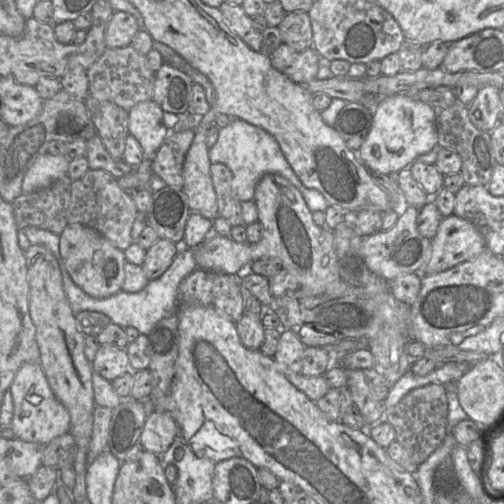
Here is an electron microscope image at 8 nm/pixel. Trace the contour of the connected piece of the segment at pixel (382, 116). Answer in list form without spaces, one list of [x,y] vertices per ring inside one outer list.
[[[405,94],[377,97],[380,100],[375,105],[371,129],[358,150],[359,159],[370,171],[377,171],[383,174],[395,171],[400,172],[404,168],[410,169],[411,164],[417,157],[438,147],[436,111],[430,105]]]

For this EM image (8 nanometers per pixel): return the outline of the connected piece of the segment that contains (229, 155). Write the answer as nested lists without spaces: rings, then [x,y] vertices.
[[[234,118],[229,125],[221,128],[219,130],[218,140],[209,149],[208,155],[211,163],[224,164],[231,170],[233,175],[231,191],[233,197],[236,198],[239,202],[254,200],[255,188],[260,179],[266,174],[275,173],[285,177],[301,192],[308,208],[312,213],[316,211],[324,212],[329,207],[325,197],[318,190],[306,187],[297,177],[284,154],[282,153],[276,139],[262,128],[254,126],[244,120]]]

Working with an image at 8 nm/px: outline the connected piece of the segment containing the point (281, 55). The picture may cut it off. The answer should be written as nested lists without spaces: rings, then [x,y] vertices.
[[[282,43],[269,54],[272,66],[298,84],[317,78],[321,57],[313,47],[297,51]]]

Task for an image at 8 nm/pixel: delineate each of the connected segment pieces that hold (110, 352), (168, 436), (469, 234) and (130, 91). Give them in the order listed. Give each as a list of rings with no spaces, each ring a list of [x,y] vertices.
[[[110,344],[100,345],[91,365],[94,372],[110,382],[130,371],[126,350]]]
[[[149,411],[139,442],[145,451],[161,455],[175,440],[177,429],[178,424],[171,414]]]
[[[454,214],[442,219],[431,240],[431,257],[421,271],[422,275],[445,271],[489,251],[477,227]]]
[[[131,45],[107,48],[87,70],[89,95],[101,101],[113,102],[129,111],[139,102],[152,100],[155,73],[149,68],[146,55],[138,53]]]

